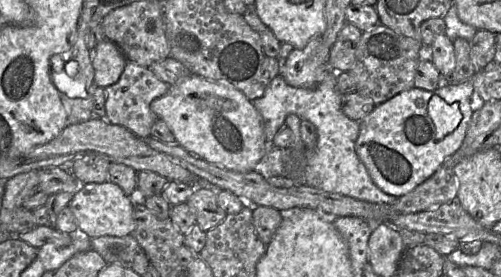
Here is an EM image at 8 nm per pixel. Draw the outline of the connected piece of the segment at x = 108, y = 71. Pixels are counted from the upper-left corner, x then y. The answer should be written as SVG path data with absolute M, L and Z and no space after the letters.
M108 39L98 43L92 58L94 84L102 88L115 84L126 63L126 57L115 43Z

